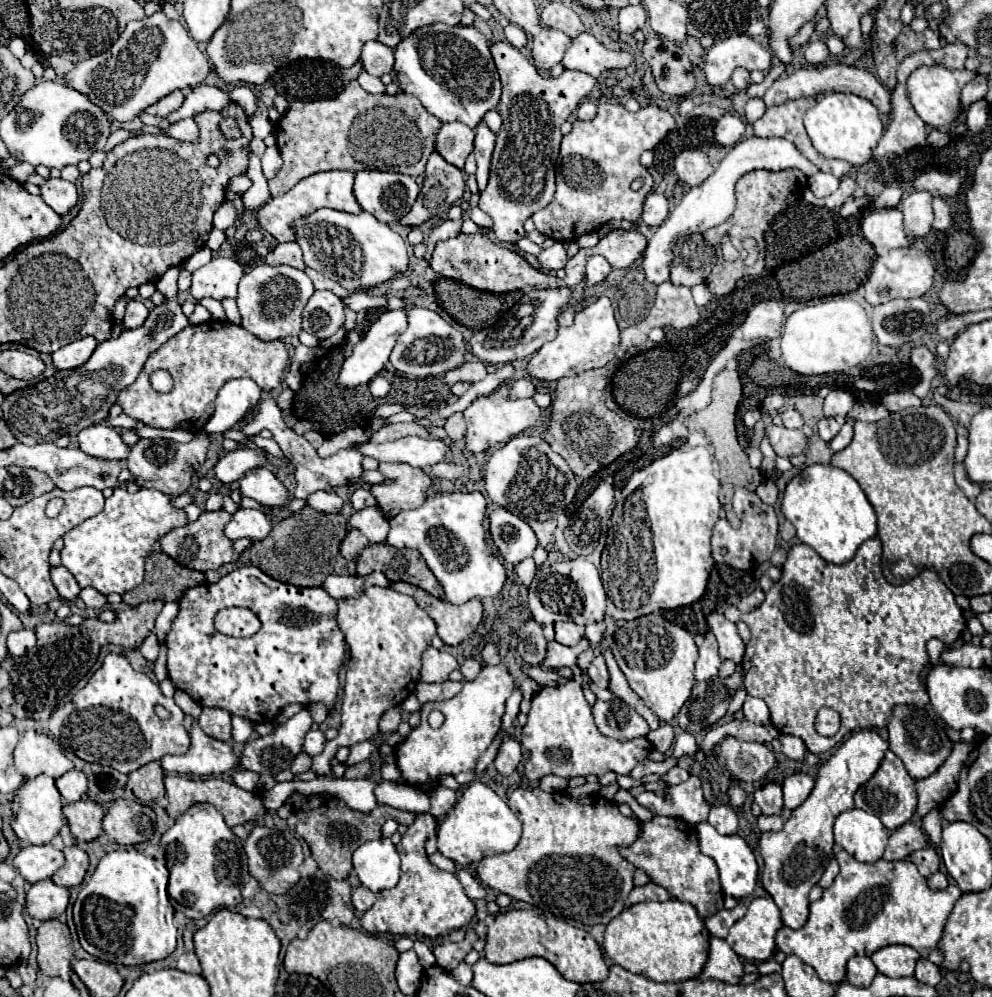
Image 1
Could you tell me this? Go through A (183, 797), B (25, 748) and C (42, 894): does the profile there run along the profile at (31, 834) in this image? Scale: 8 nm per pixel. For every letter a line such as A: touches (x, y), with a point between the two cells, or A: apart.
A: apart
B: touches (39, 775)
C: apart

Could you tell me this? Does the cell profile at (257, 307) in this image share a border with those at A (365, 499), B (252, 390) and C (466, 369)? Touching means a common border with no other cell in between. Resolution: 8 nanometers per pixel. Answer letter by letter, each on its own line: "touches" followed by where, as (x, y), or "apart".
A: apart
B: apart
C: apart

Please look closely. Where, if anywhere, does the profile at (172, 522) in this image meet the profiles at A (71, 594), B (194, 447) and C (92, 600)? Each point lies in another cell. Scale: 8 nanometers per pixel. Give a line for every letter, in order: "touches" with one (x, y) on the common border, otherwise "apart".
A: touches (71, 575)
B: touches (158, 490)
C: touches (95, 590)

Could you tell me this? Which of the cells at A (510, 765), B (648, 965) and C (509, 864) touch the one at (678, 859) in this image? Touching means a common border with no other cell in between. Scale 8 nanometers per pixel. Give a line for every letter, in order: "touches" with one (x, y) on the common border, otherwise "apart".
A: apart
B: touches (691, 905)
C: touches (627, 846)

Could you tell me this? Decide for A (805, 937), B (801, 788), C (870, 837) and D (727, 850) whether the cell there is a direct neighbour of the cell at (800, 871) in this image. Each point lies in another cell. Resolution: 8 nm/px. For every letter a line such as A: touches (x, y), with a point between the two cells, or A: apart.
A: touches (803, 924)
B: touches (806, 797)
C: touches (835, 820)
D: touches (759, 873)

